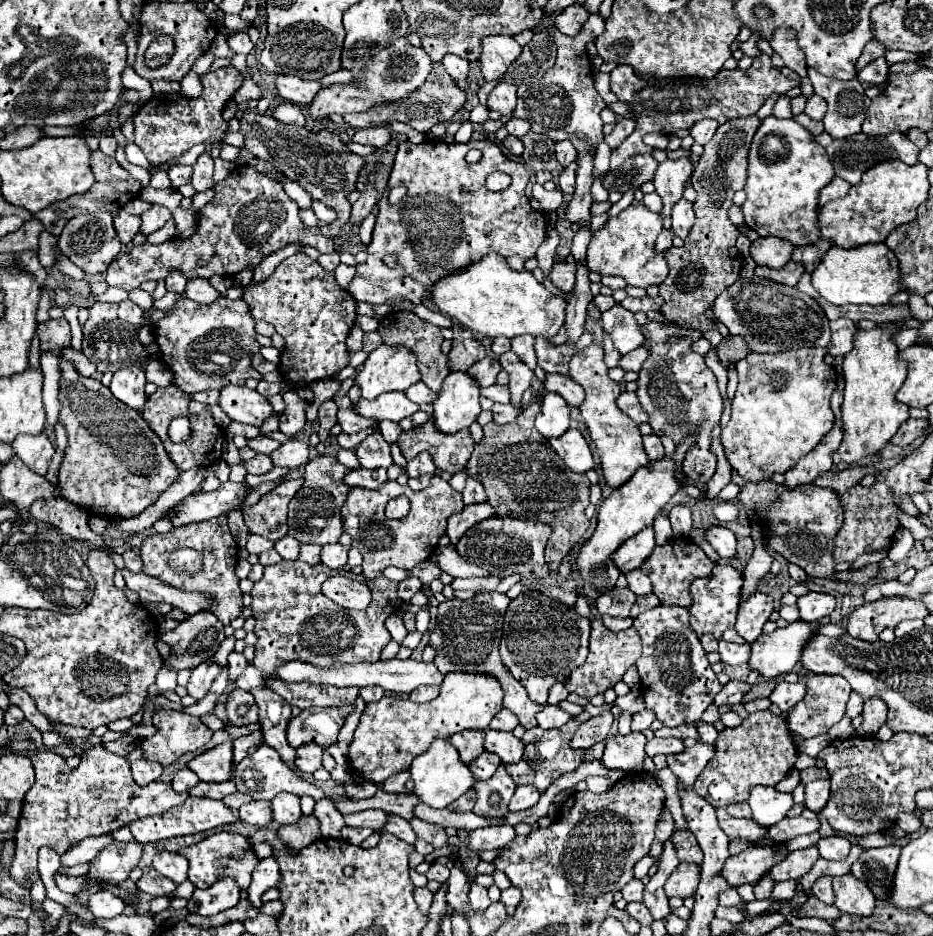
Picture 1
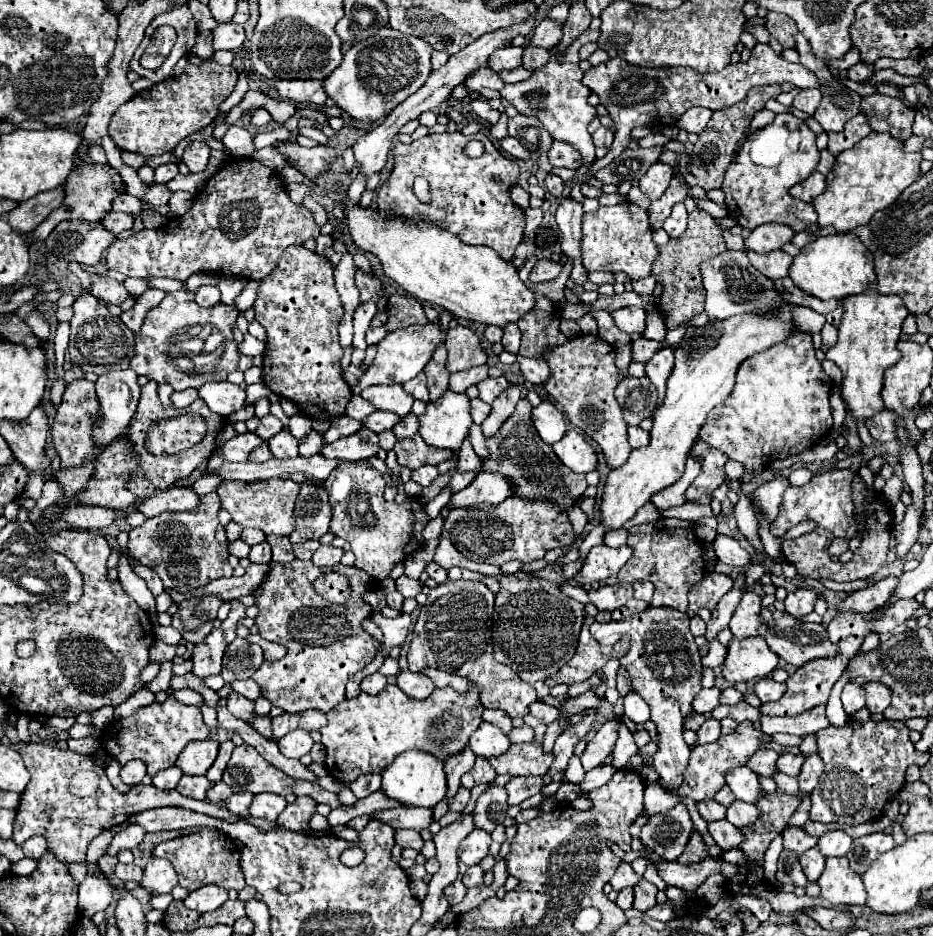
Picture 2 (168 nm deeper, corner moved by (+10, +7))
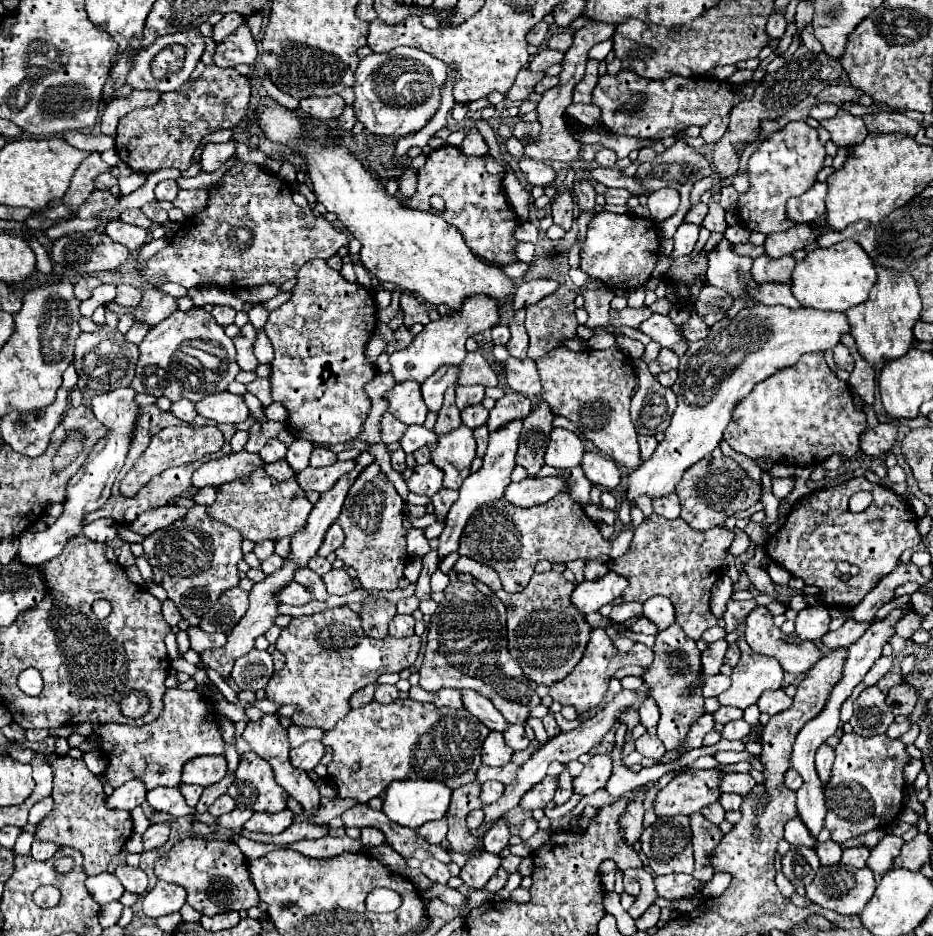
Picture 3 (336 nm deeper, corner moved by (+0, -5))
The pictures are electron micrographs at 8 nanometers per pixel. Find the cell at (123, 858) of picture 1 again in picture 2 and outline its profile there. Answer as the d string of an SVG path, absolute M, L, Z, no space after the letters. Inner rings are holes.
M128 825L124 831L120 831L120 833L114 835L112 843L110 843L108 849L106 849L106 855L116 857L122 849L136 849L138 843L144 839L144 835L146 835L146 833L144 833L142 827L138 827L138 825Z

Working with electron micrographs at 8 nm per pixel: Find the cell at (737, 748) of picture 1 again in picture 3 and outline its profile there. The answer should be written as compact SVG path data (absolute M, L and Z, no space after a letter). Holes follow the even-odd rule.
M690 769L674 777L666 787L658 789L654 797L654 813L658 817L664 815L692 815L702 807L718 801L718 769Z

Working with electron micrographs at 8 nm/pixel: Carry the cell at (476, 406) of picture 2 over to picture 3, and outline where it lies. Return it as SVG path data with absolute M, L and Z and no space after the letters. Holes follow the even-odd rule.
M474 405L474 407L466 407L462 409L462 423L470 429L476 429L480 425L484 425L488 419L488 409L482 405Z

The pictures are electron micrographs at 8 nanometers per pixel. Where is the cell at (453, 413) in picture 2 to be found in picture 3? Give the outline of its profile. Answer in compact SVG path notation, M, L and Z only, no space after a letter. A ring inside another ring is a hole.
M460 425L450 435L440 435L438 443L430 447L432 463L444 471L444 487L458 489L470 475L470 463L476 457L476 441L472 429Z

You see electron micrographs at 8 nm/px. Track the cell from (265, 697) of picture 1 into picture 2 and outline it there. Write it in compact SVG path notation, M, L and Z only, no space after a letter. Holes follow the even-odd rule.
M246 679L246 681L234 681L234 683L232 683L232 689L234 689L236 693L244 695L244 697L250 699L250 701L256 701L256 699L262 695L260 687L258 687L252 679Z

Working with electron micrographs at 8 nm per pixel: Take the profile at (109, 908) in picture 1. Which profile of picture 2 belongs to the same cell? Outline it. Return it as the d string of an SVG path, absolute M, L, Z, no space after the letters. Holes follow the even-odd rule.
M88 865L88 877L78 887L78 911L84 917L92 917L98 911L106 911L114 895L114 889L106 881L94 877L94 871L96 865Z

